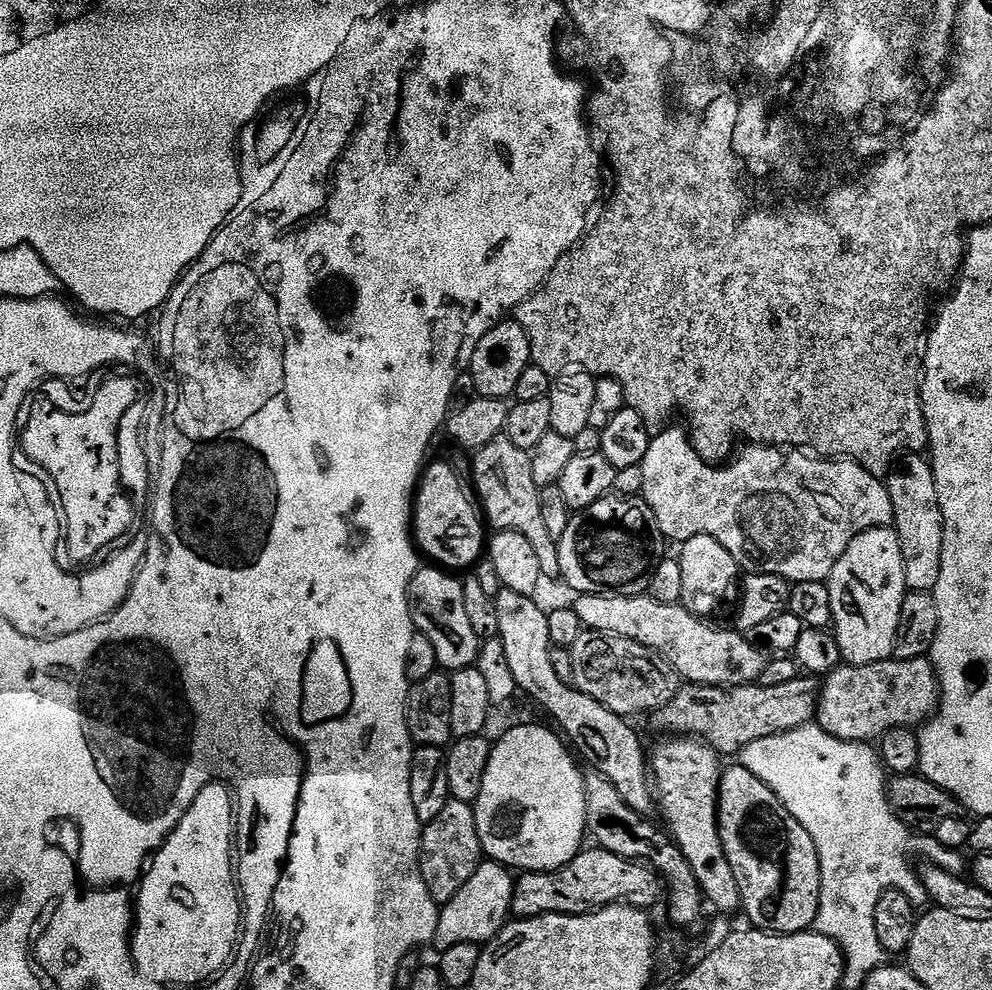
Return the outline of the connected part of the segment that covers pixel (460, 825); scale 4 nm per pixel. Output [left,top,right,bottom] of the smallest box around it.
[420,800,485,906]

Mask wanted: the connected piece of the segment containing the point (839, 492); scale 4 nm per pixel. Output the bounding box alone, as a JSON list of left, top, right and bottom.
[640,427,894,584]

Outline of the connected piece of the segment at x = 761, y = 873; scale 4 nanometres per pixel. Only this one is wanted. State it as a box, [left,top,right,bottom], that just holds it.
[716,764,820,936]

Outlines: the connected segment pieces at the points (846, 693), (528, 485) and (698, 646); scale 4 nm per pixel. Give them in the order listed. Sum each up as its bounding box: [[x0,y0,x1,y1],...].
[[815,659,940,744],[471,435,560,578],[574,594,770,688]]

